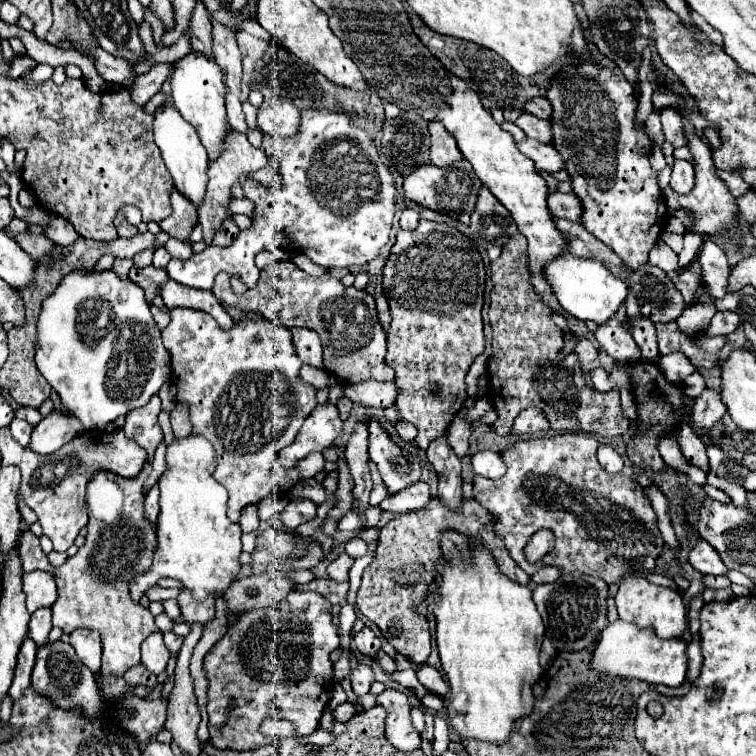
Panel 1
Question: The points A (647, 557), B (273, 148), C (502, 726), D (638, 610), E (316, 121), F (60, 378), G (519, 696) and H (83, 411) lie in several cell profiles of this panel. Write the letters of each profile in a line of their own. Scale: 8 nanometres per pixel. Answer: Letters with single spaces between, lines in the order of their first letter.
A
B E
C G
D
F H

